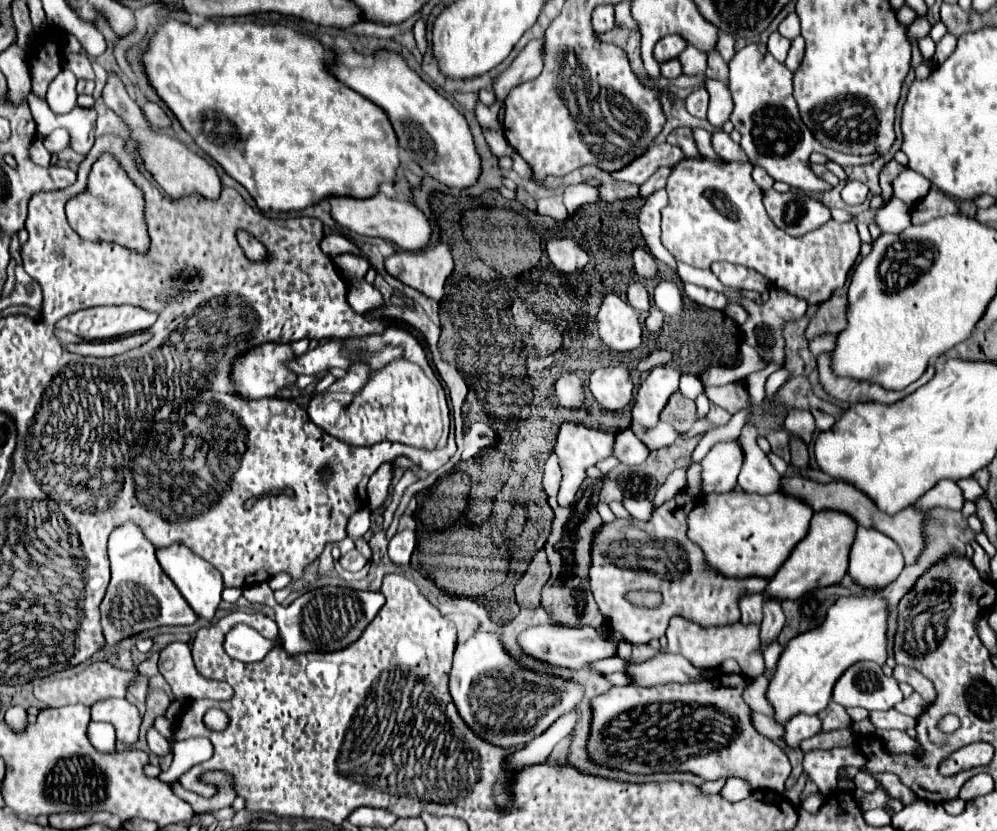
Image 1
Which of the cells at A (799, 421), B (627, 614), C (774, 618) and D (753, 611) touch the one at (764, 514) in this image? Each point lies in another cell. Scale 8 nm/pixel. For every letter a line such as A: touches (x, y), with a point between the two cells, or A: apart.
A: apart
B: touches (703, 555)
C: apart
D: apart

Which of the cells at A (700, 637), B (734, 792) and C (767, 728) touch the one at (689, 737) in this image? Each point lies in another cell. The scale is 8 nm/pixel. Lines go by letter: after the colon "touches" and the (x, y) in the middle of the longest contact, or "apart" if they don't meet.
A: touches (746, 675)
B: touches (744, 781)
C: touches (756, 728)

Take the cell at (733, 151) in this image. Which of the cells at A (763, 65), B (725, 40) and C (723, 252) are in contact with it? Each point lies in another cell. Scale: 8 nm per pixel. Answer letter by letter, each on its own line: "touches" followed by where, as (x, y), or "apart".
A: touches (743, 150)
B: apart
C: touches (734, 160)

